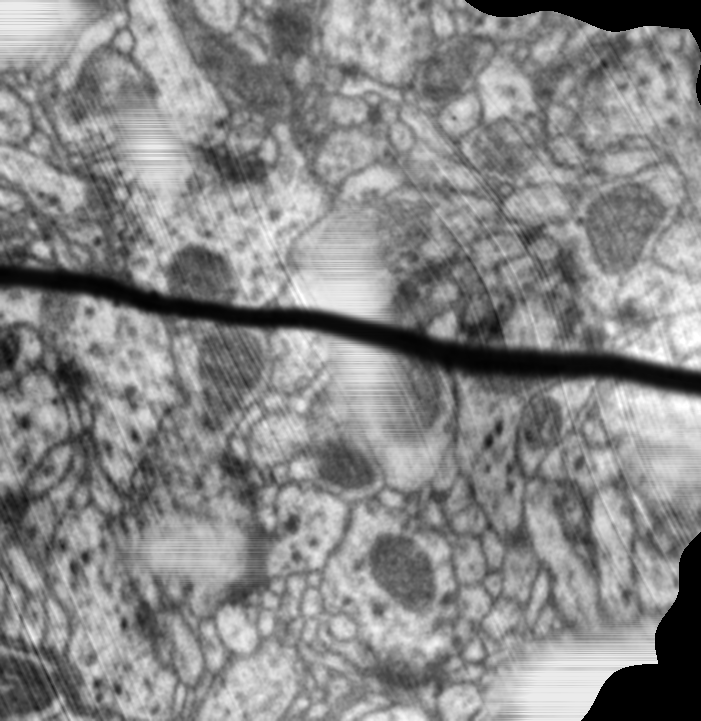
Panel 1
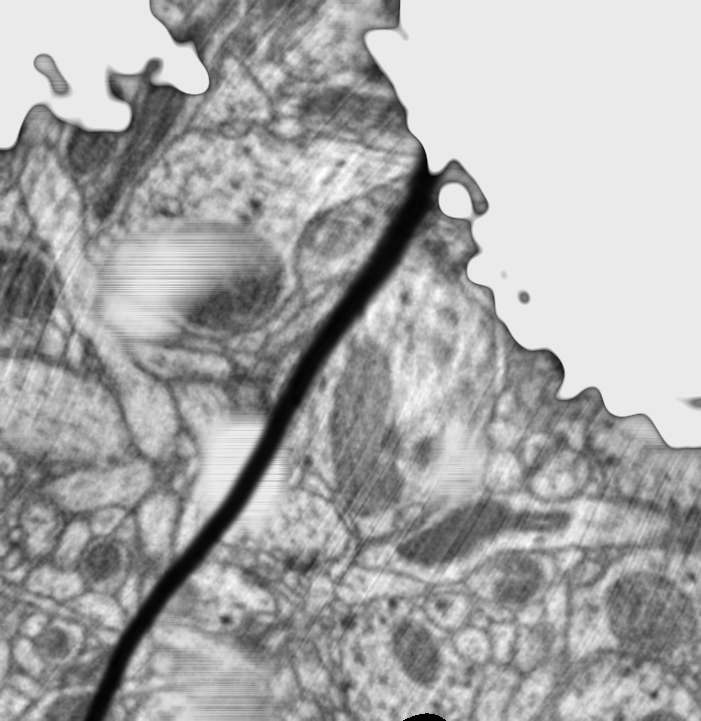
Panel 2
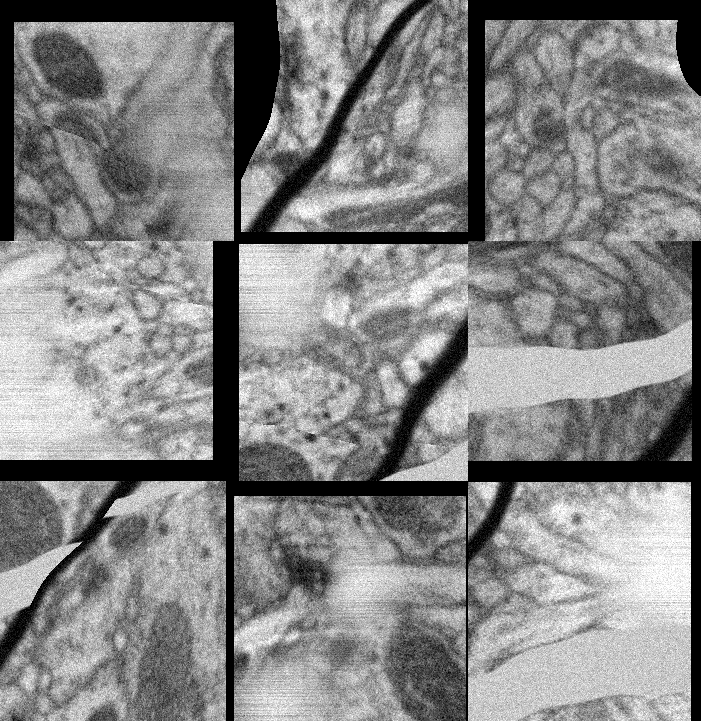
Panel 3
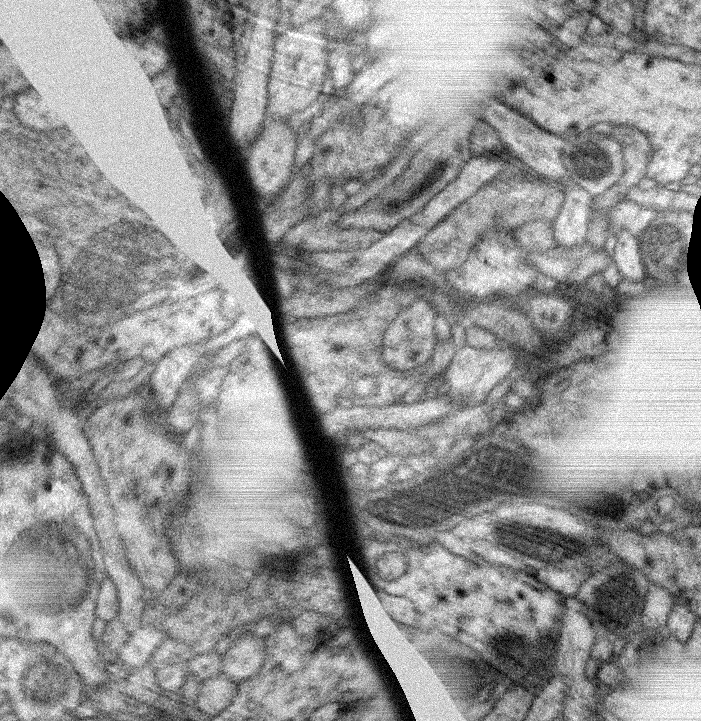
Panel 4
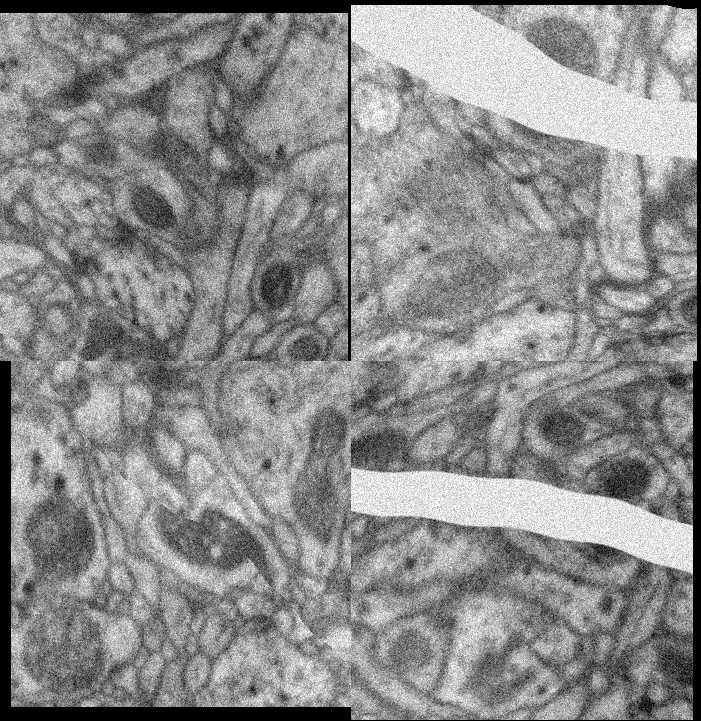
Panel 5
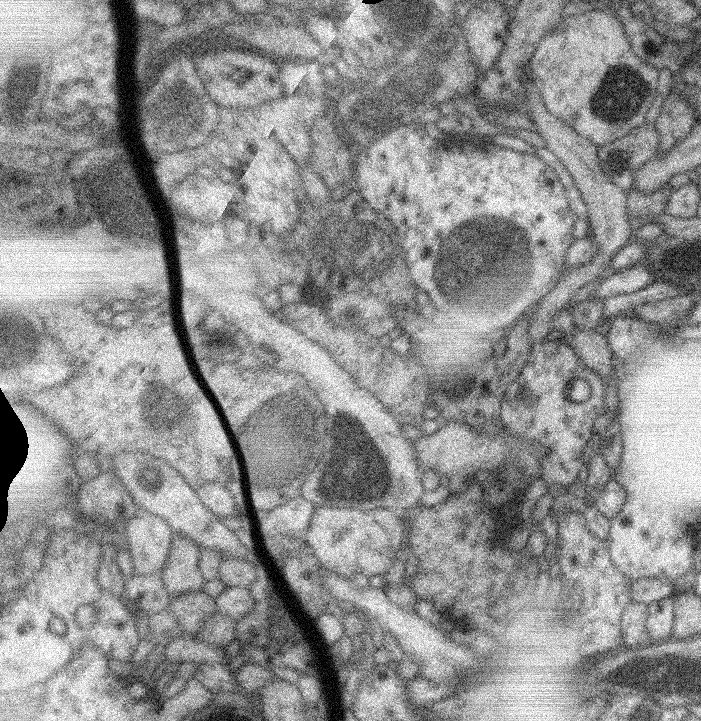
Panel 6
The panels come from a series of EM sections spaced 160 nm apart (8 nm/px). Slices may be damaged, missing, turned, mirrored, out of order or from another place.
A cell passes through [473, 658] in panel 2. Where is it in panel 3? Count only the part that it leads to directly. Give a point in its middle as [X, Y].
[507, 185]

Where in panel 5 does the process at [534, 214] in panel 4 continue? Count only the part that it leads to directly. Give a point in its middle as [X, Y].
[422, 634]

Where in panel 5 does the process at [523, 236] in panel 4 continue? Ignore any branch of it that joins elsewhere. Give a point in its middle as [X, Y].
[558, 643]

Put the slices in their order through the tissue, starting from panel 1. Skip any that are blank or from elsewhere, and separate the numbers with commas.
1, 6, 3, 2, 5, 4

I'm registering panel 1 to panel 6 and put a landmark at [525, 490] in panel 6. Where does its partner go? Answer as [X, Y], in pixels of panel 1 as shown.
[152, 459]

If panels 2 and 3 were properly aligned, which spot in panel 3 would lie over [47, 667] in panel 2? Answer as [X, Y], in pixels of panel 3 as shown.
[296, 207]

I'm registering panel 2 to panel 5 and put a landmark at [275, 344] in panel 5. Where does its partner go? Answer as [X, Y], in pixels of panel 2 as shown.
[91, 645]

